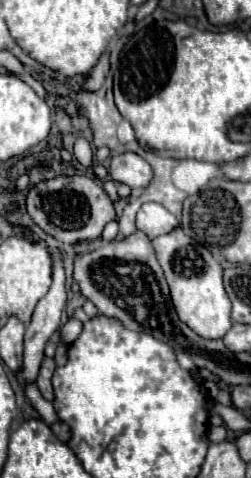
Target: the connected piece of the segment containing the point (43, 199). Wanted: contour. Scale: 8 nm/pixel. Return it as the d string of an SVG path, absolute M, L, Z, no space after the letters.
M84 175L56 177L36 185L28 193L26 209L42 231L50 233L52 237L68 245L78 241L94 241L102 235L106 223L116 221L114 201L106 195L106 191L96 181Z

